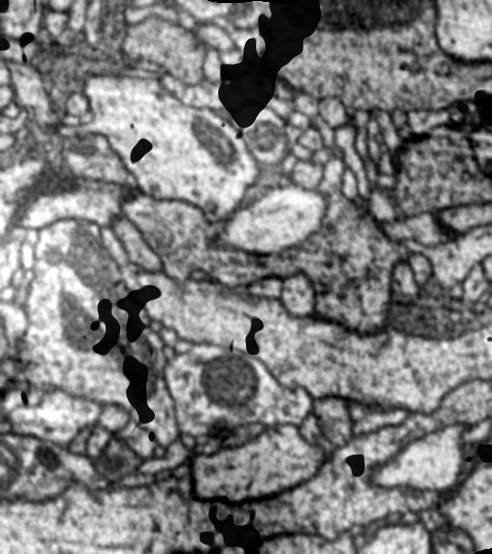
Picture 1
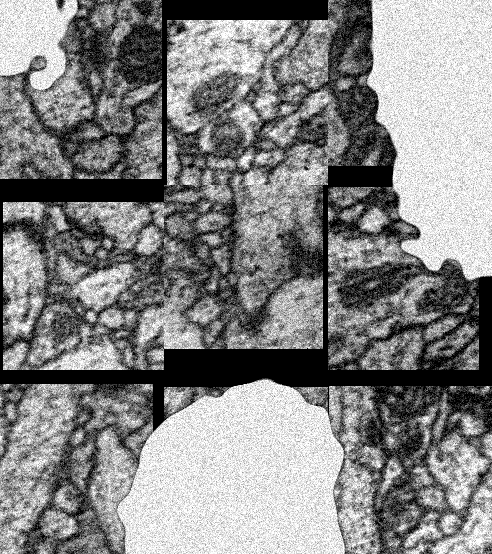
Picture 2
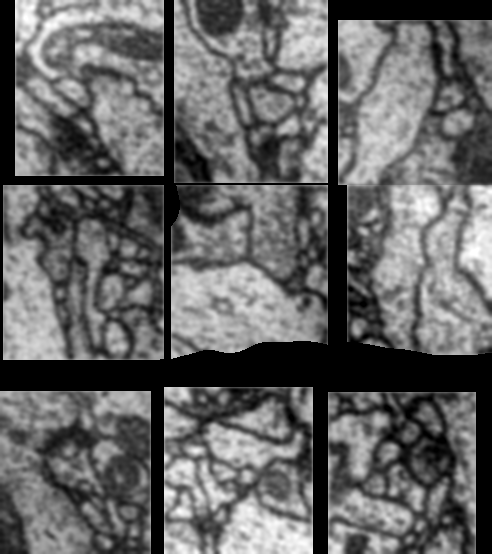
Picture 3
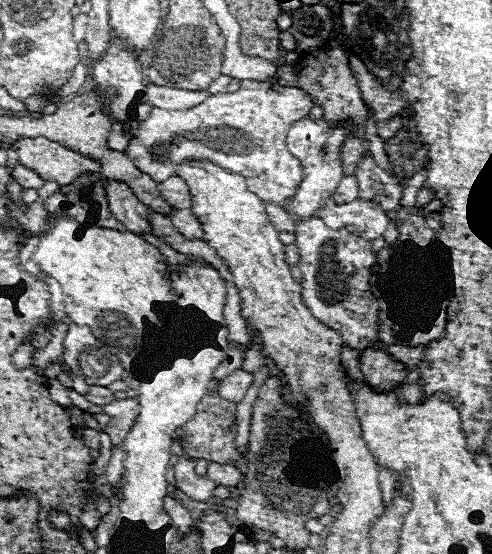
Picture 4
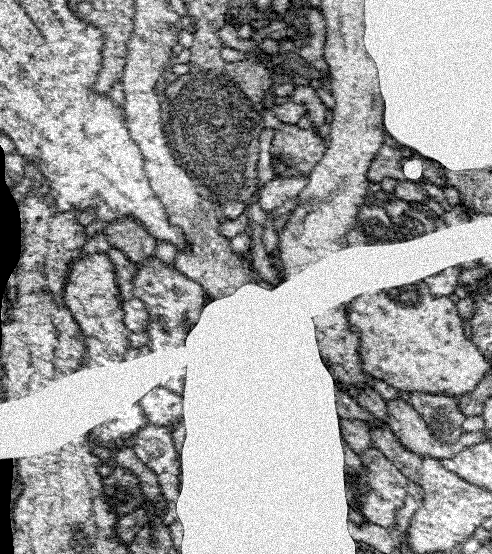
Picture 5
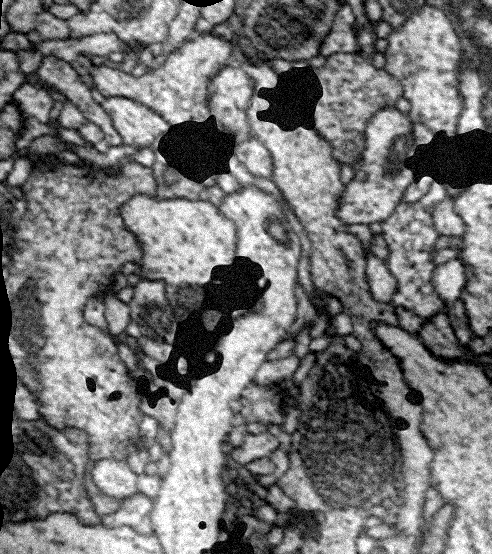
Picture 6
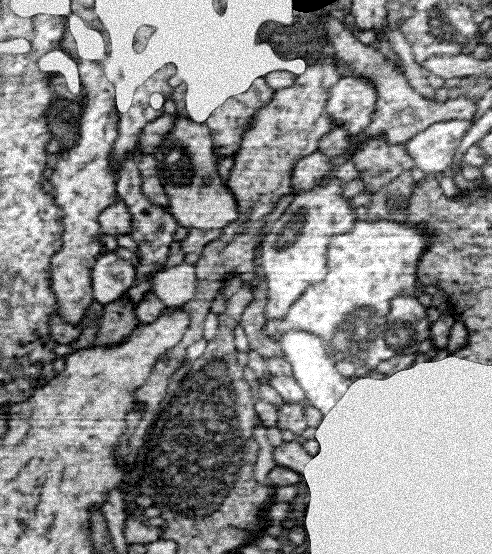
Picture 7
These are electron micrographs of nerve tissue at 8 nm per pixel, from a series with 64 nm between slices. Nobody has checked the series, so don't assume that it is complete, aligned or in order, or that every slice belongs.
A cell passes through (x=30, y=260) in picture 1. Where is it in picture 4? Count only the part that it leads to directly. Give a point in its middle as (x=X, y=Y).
(x=163, y=97)

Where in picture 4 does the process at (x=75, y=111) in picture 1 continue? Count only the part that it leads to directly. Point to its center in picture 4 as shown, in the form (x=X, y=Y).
(x=29, y=178)

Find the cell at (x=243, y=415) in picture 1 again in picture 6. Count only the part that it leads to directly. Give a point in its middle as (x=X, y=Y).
(x=411, y=261)

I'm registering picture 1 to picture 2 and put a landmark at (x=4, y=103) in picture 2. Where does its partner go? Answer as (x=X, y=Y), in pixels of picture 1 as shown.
(x=283, y=516)

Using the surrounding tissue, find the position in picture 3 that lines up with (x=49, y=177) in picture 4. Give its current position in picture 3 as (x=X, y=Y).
(x=240, y=468)

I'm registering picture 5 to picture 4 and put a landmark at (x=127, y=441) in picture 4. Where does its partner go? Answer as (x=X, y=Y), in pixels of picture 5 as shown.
(x=376, y=139)

